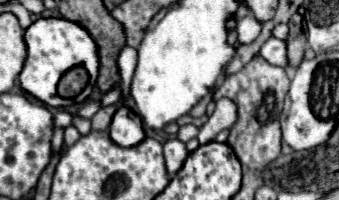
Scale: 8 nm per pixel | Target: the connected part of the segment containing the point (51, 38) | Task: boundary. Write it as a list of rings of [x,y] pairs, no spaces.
[[[40,18],[32,22],[26,30],[26,44],[28,44],[28,58],[24,62],[24,70],[20,74],[20,86],[30,96],[38,98],[46,106],[68,106],[66,98],[60,98],[56,92],[58,80],[64,72],[68,72],[74,66],[86,66],[86,68],[98,68],[98,48],[92,36],[86,28],[82,28],[76,22],[70,22],[66,18]]]

